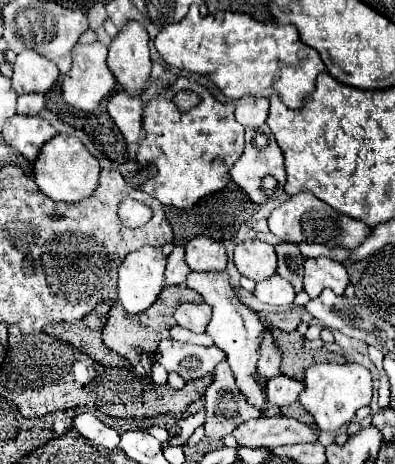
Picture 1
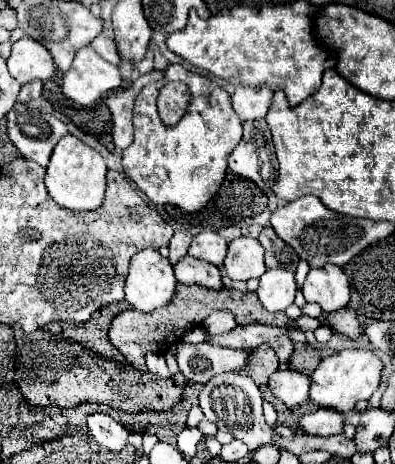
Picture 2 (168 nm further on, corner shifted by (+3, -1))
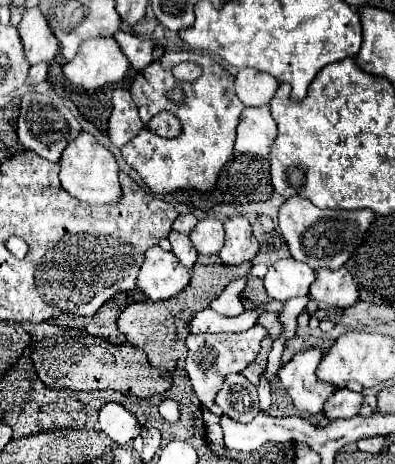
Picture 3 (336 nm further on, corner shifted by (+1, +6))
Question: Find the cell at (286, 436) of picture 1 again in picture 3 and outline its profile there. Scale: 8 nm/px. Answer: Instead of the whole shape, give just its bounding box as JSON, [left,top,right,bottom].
[325,389,363,421]

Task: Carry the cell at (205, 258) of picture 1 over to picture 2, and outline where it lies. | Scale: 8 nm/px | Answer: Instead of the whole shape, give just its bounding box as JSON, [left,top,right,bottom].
[189,232,227,266]

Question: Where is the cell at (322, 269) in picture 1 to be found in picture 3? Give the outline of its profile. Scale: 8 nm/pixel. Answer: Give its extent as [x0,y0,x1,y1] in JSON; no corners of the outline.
[309,267,359,309]

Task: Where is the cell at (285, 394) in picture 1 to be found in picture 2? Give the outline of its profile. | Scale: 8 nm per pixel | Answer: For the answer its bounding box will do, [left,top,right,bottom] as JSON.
[269,370,311,408]

